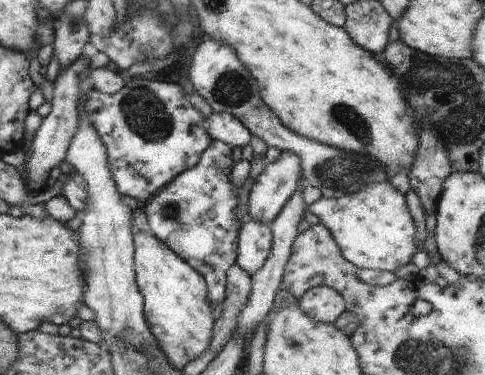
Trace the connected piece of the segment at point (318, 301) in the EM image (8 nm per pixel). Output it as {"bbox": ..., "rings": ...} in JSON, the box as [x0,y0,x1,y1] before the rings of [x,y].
{"bbox":[298,287,346,324],"rings":[[[313,287],[298,301],[301,310],[315,322],[334,324],[346,310],[344,298],[331,287]]]}

